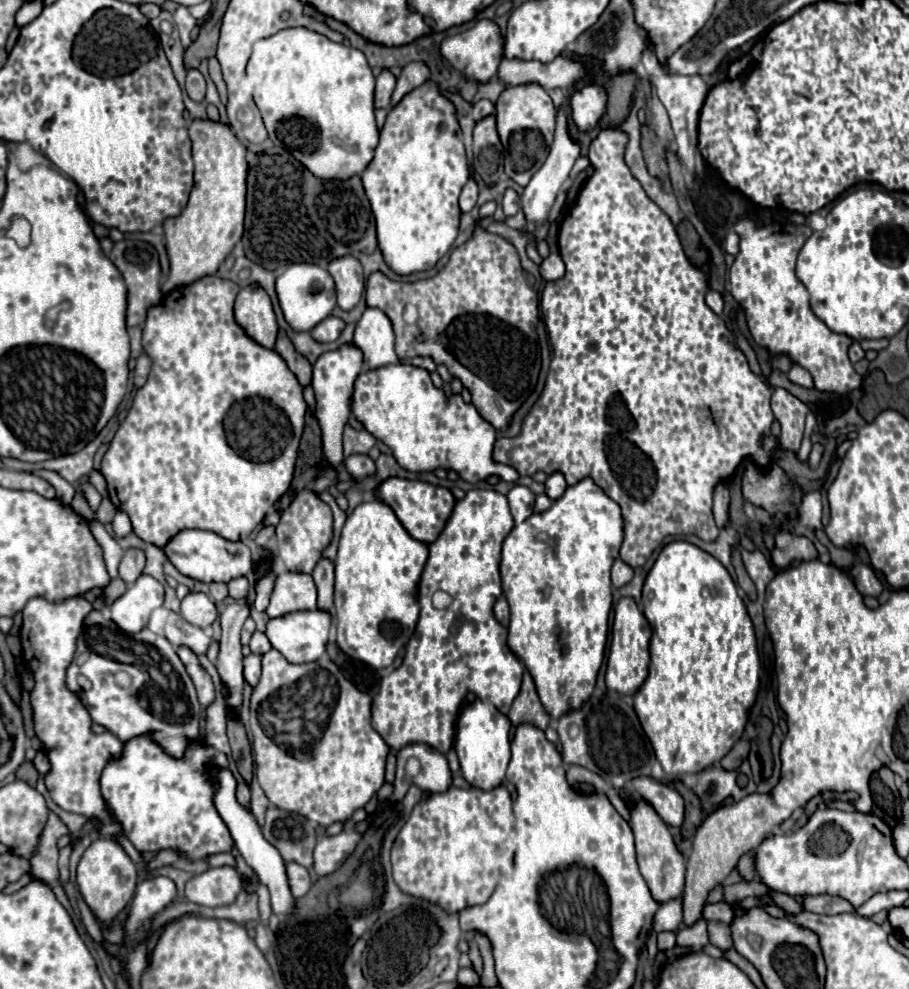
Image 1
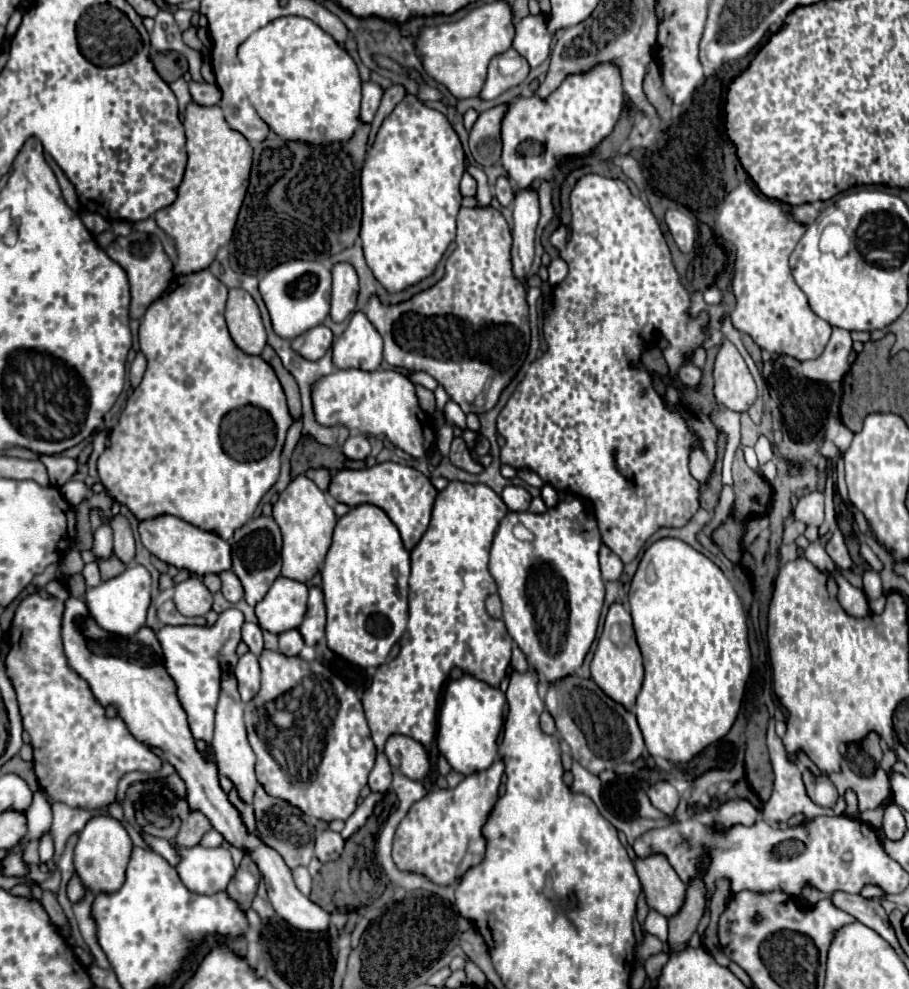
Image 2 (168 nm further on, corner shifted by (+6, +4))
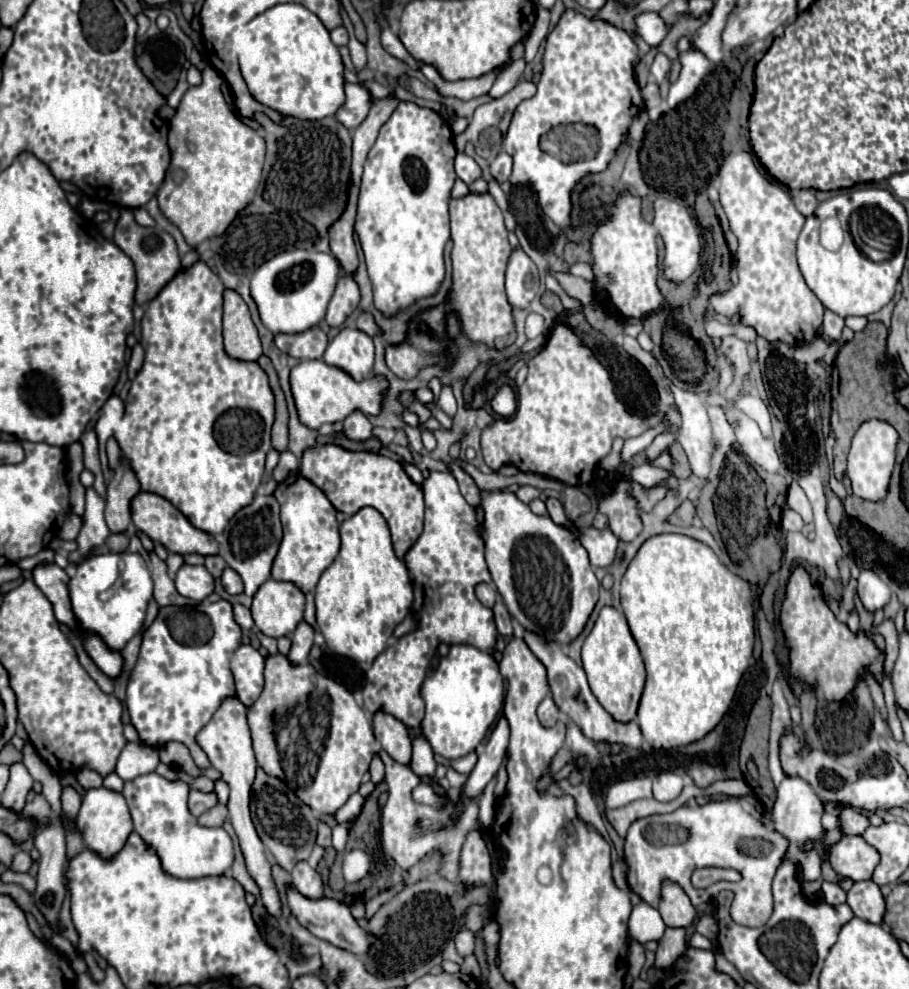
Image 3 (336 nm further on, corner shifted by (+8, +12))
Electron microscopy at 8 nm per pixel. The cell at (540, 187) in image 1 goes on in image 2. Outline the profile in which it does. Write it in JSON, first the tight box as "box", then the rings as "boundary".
{"box":[512,189,540,283],"boundary":[[[532,189],[518,191],[514,199],[514,245],[512,245],[512,273],[518,281],[526,283],[526,275],[534,259],[534,231],[538,225],[540,209],[538,195]]]}

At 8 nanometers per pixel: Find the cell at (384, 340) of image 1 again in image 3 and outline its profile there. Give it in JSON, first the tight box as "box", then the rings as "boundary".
{"box":[324,327,374,381],"boundary":[[[344,327],[328,343],[324,351],[324,361],[328,365],[344,369],[356,381],[360,381],[372,373],[374,341],[370,335],[356,327]]]}

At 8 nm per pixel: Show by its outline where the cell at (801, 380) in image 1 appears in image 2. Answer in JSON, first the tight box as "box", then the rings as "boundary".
{"box":[802,329,852,381],"boundary":[[[832,329],[832,337],[818,359],[802,363],[802,373],[814,381],[840,381],[848,371],[848,355],[852,351],[850,331]]]}

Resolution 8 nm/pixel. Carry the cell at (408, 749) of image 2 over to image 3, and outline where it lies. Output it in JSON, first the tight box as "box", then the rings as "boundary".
{"box":[374,711,412,763],"boundary":[[[378,711],[374,715],[374,735],[380,741],[382,749],[392,759],[396,759],[398,763],[410,763],[410,759],[412,759],[412,739],[410,739],[404,723],[394,719],[392,715]]]}

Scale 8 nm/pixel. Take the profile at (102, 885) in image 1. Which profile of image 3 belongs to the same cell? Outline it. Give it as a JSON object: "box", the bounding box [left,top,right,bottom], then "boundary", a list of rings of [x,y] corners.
{"box":[76,787,132,859],"boundary":[[[104,787],[86,791],[86,795],[82,797],[82,807],[80,807],[76,825],[78,825],[78,831],[82,833],[84,845],[90,851],[96,851],[96,855],[100,855],[102,859],[112,859],[112,855],[116,855],[116,851],[124,847],[128,835],[132,833],[132,819],[122,793],[116,793]]]}

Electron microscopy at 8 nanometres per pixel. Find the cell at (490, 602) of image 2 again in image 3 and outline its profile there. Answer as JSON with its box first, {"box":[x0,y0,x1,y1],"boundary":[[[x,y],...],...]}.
{"box":[476,583,498,607],"boundary":[[[480,583],[476,587],[476,597],[480,599],[480,603],[484,603],[486,607],[494,607],[496,599],[498,599],[498,591],[494,585],[488,585],[488,583]]]}

